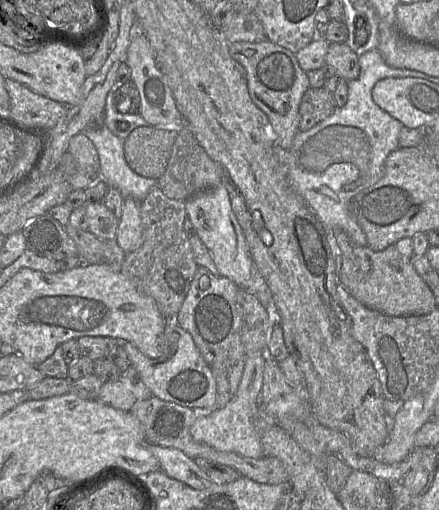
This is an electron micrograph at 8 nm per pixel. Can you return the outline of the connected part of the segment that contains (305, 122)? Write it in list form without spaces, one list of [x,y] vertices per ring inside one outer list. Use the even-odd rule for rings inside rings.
[[[324,87],[308,88],[299,105],[299,131],[306,132],[336,109],[333,94]]]

